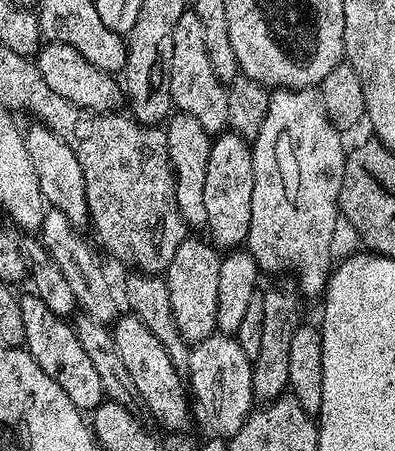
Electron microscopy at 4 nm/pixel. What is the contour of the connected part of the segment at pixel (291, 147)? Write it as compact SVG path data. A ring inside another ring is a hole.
M300 87L271 91L265 125L261 125L261 133L253 141L253 205L245 247L257 261L260 272L295 275L298 290L304 296L322 296L333 270L331 242L335 239L335 226L341 223L339 194L347 160L343 139L329 121L318 90Z

